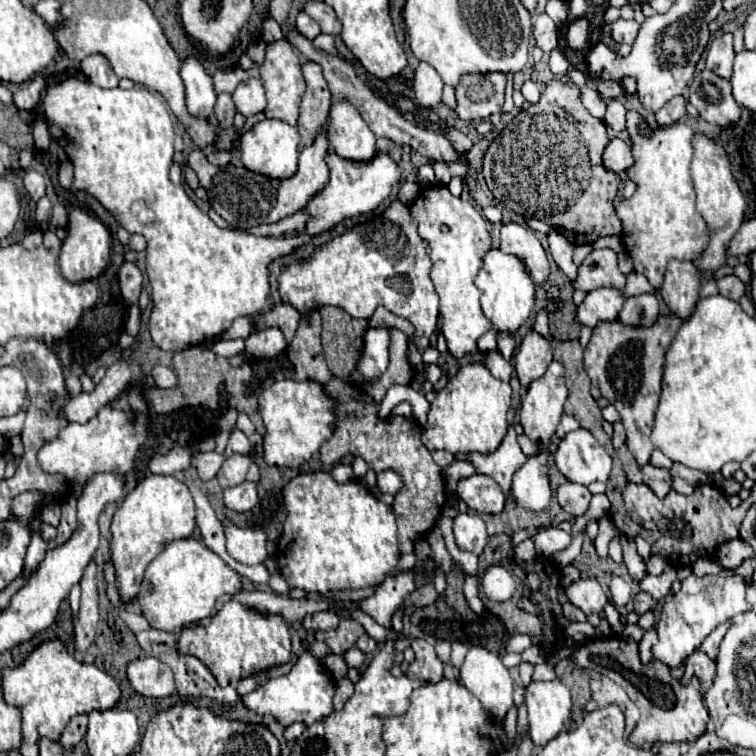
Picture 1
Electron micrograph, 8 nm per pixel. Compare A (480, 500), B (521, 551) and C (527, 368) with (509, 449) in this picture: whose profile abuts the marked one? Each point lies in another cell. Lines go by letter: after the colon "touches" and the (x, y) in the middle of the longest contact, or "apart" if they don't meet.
A: touches (494, 481)
B: apart
C: apart

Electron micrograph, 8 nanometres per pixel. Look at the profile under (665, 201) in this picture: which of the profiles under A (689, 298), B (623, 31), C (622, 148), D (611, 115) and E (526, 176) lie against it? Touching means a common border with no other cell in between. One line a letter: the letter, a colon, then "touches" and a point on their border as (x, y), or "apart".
A: touches (667, 265)
B: apart
C: touches (634, 159)
D: touches (625, 119)
E: touches (618, 217)

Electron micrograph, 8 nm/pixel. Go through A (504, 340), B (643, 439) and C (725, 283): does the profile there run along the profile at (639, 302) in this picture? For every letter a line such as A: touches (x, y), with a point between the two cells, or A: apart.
A: apart
B: touches (637, 325)
C: apart

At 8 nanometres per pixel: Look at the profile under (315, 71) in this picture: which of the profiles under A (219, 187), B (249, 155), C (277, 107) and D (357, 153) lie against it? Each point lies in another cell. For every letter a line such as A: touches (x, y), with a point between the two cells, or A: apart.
A: touches (313, 141)
B: touches (299, 136)
C: touches (303, 92)
D: touches (328, 114)

